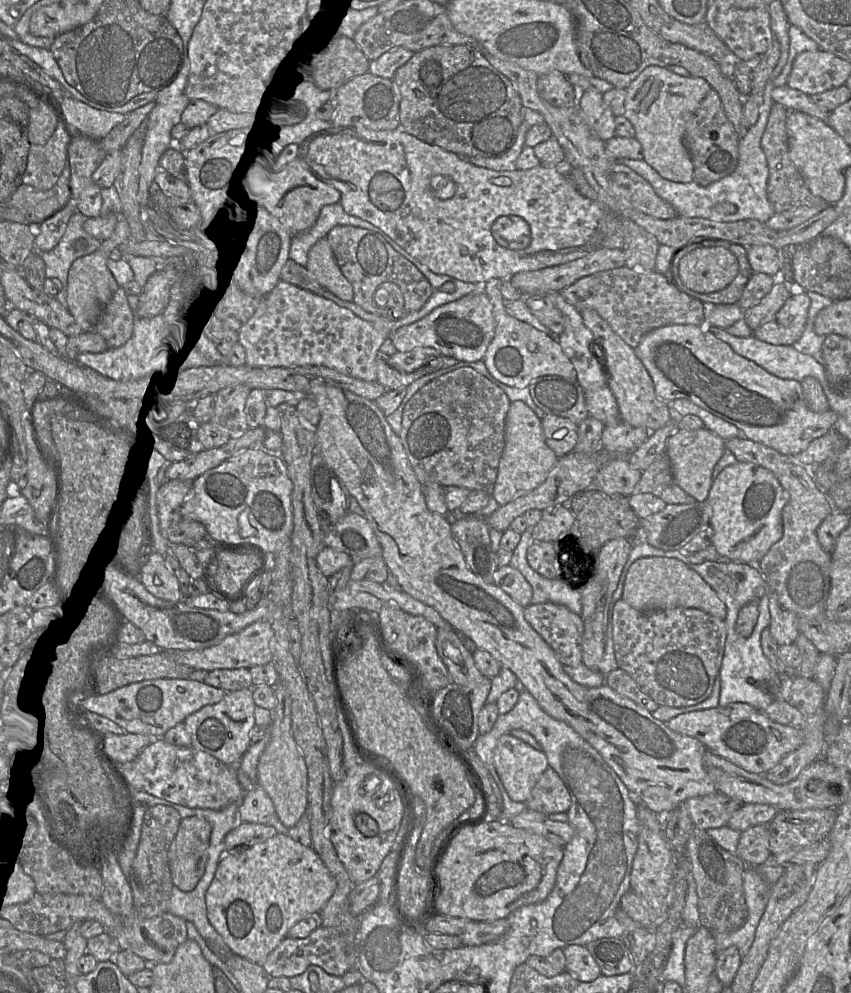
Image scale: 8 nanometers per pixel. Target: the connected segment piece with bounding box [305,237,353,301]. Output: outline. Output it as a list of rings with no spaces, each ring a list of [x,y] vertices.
[[[327,237],[310,248],[305,267],[323,288],[341,300],[353,301],[352,285],[341,272]]]

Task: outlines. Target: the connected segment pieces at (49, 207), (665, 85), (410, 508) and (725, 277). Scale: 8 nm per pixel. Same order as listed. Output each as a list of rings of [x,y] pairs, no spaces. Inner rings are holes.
[[[67,159],[67,162],[65,163],[65,166],[62,170],[62,173],[57,181],[57,183],[51,188],[51,189],[48,189],[48,190],[39,190],[31,185],[26,185],[26,184],[21,184],[17,189],[16,191],[12,194],[12,196],[7,200],[7,202],[1,202],[1,203],[6,203],[8,206],[11,206],[11,207],[14,207],[16,208],[17,210],[19,210],[21,212],[21,214],[25,217],[26,219],[26,224],[30,225],[31,227],[36,227],[38,226],[39,224],[42,224],[46,219],[48,219],[49,217],[51,217],[52,215],[54,215],[56,212],[58,212],[60,209],[62,209],[67,203],[68,201],[70,200],[71,198],[71,189],[70,189],[70,162],[69,160]]]
[[[657,65],[646,67],[626,89],[624,116],[633,125],[635,138],[642,145],[643,160],[669,181],[678,183],[693,181],[694,165],[684,145],[684,129],[711,89],[711,86],[704,78],[684,77],[670,71],[666,67]]]
[[[327,384],[313,385],[307,395],[315,401],[320,412],[320,420],[315,428],[314,453],[317,453],[323,457],[337,478],[342,481],[349,494],[356,499],[360,507],[363,509],[364,517],[370,524],[373,533],[381,546],[381,556],[385,562],[385,565],[388,568],[389,573],[396,578],[399,589],[423,604],[433,607],[443,619],[453,626],[453,628],[459,634],[470,638],[475,643],[477,649],[489,652],[491,656],[501,664],[502,667],[507,667],[510,669],[518,678],[518,681],[521,683],[523,689],[527,690],[536,699],[543,711],[554,719],[562,721],[573,728],[585,741],[587,741],[595,750],[598,751],[605,763],[617,774],[633,797],[640,804],[647,806],[657,815],[665,816],[690,798],[706,796],[716,792],[715,786],[703,765],[703,755],[708,750],[701,742],[695,738],[684,736],[670,730],[664,722],[655,719],[651,715],[651,712],[637,705],[632,700],[617,694],[605,684],[596,688],[588,688],[574,682],[566,673],[564,666],[557,658],[552,648],[526,621],[524,617],[524,607],[514,601],[508,594],[506,594],[494,583],[486,583],[468,568],[463,553],[451,535],[451,524],[445,519],[445,517],[429,511],[426,507],[422,492],[422,485],[419,483],[412,470],[401,440],[399,436],[393,432],[386,420],[385,415],[377,407],[374,401],[367,400],[346,389]]]
[[[723,247],[694,249],[679,264],[683,284],[702,294],[724,289],[735,279],[738,271],[737,258]]]

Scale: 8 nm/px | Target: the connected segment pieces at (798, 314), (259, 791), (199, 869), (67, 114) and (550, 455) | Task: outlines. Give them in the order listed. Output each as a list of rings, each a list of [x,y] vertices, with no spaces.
[[[806,291],[793,292],[774,318],[755,329],[753,335],[773,345],[793,345],[805,330],[810,303]]]
[[[254,784],[250,791],[244,793],[238,808],[239,822],[269,825],[273,816],[277,814],[271,798],[261,786]]]
[[[202,818],[181,820],[178,832],[168,850],[173,887],[191,892],[202,878],[208,859],[211,825]]]
[[[65,90],[60,103],[64,121],[75,127],[81,135],[100,141],[120,124],[126,115],[93,108],[71,96]]]
[[[523,401],[512,402],[506,416],[505,446],[491,493],[492,498],[502,506],[534,490],[545,481],[558,460],[559,457],[545,443],[542,420]]]

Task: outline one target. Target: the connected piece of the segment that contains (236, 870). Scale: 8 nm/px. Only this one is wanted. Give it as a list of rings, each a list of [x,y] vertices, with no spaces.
[[[277,833],[238,853],[225,853],[206,891],[207,918],[234,954],[262,965],[266,957],[287,937],[290,928],[309,915],[318,914],[335,889],[335,879],[312,847]]]

